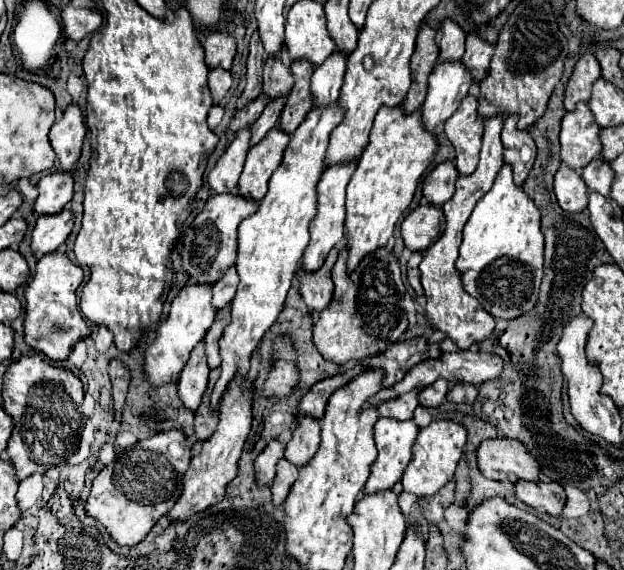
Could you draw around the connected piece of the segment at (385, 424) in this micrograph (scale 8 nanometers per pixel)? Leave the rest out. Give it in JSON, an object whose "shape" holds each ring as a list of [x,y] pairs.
{"shape":[[[380,417],[376,421],[374,441],[378,449],[378,459],[372,465],[372,473],[364,485],[364,493],[372,495],[378,491],[386,491],[400,481],[412,457],[410,453],[416,433],[418,427],[412,421],[392,421],[388,417]]]}

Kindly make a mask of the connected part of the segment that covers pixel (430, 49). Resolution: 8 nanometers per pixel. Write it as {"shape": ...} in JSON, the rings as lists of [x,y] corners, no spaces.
{"shape":[[[424,23],[416,37],[416,51],[410,59],[412,85],[410,85],[408,97],[404,101],[404,113],[414,113],[424,103],[426,87],[428,87],[428,73],[436,65],[436,53],[438,53],[438,45],[436,45],[434,37],[436,37],[436,31]]]}

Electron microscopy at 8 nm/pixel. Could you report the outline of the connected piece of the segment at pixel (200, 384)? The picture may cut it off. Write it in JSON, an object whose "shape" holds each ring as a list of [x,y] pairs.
{"shape":[[[200,343],[200,347],[196,347],[192,351],[192,357],[188,359],[188,363],[184,365],[184,369],[178,377],[178,397],[186,409],[190,409],[190,411],[198,409],[202,395],[206,391],[208,373],[210,373],[210,369],[204,361],[204,343]]]}

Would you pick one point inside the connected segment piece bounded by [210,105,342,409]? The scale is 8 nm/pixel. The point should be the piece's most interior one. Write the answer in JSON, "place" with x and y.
{"place":[269,243]}

